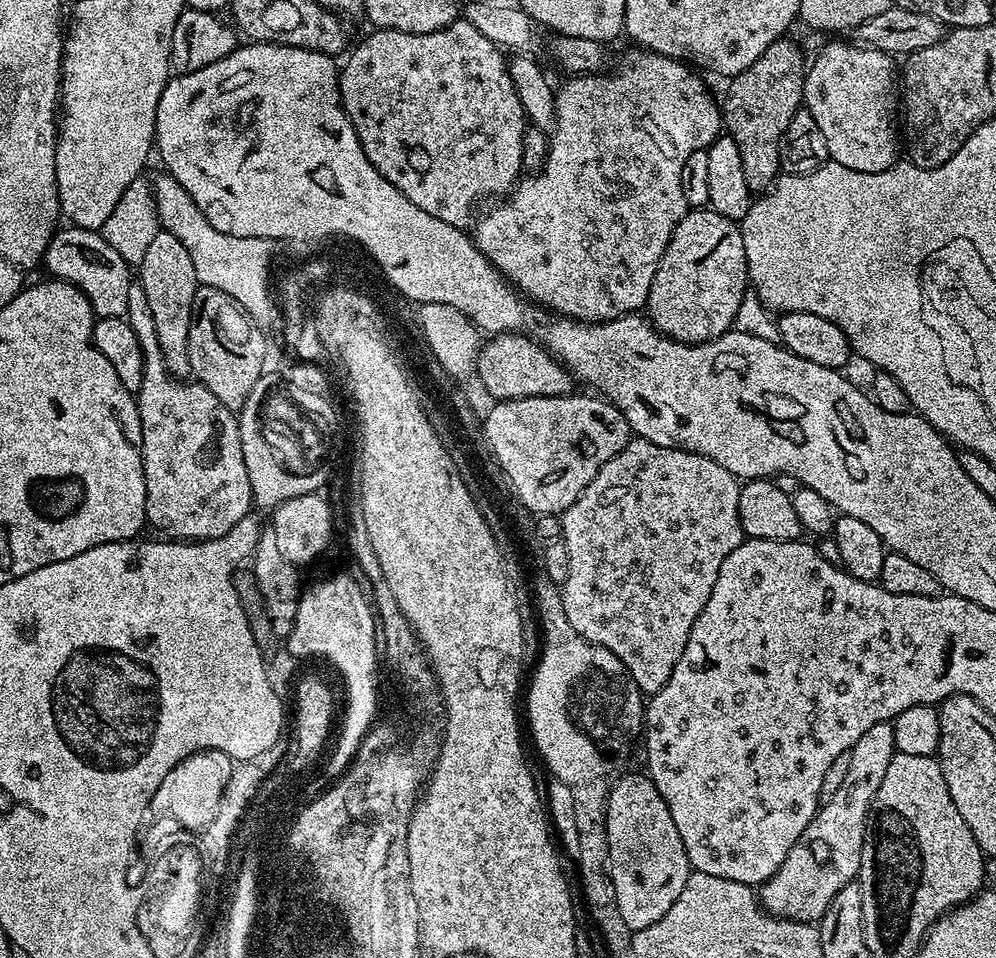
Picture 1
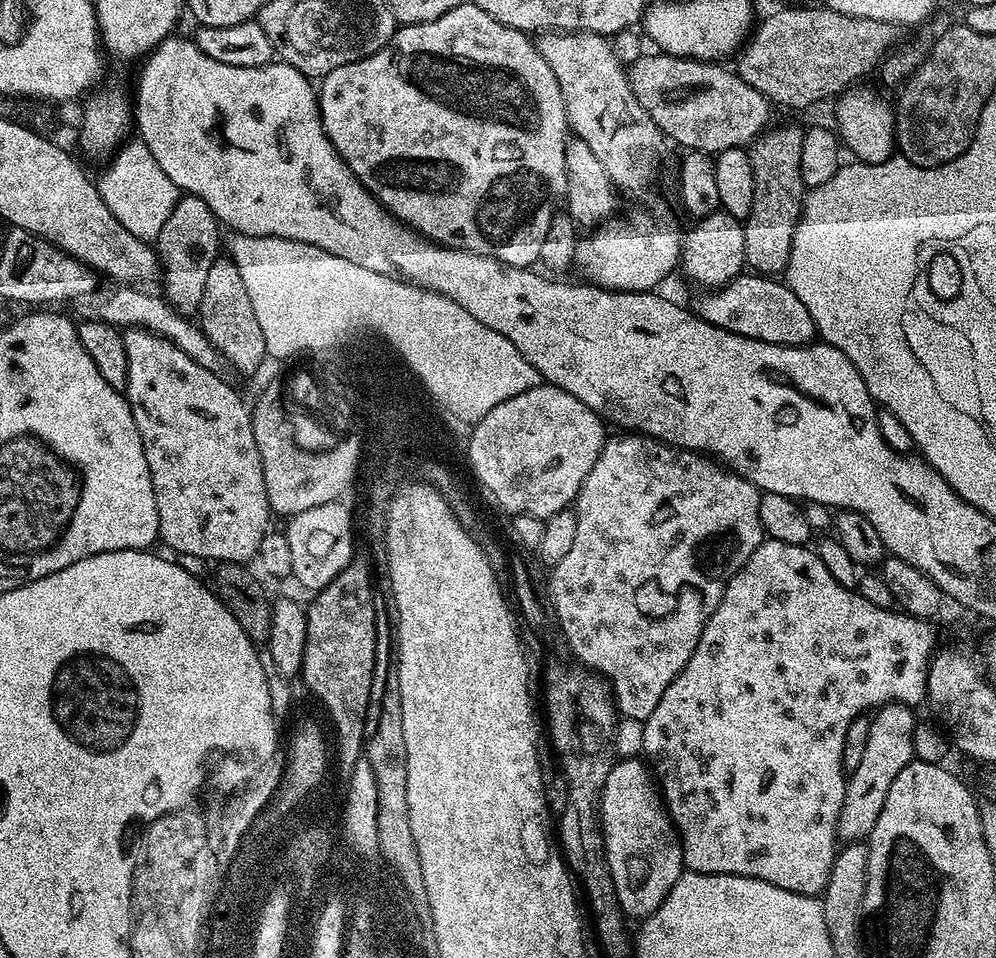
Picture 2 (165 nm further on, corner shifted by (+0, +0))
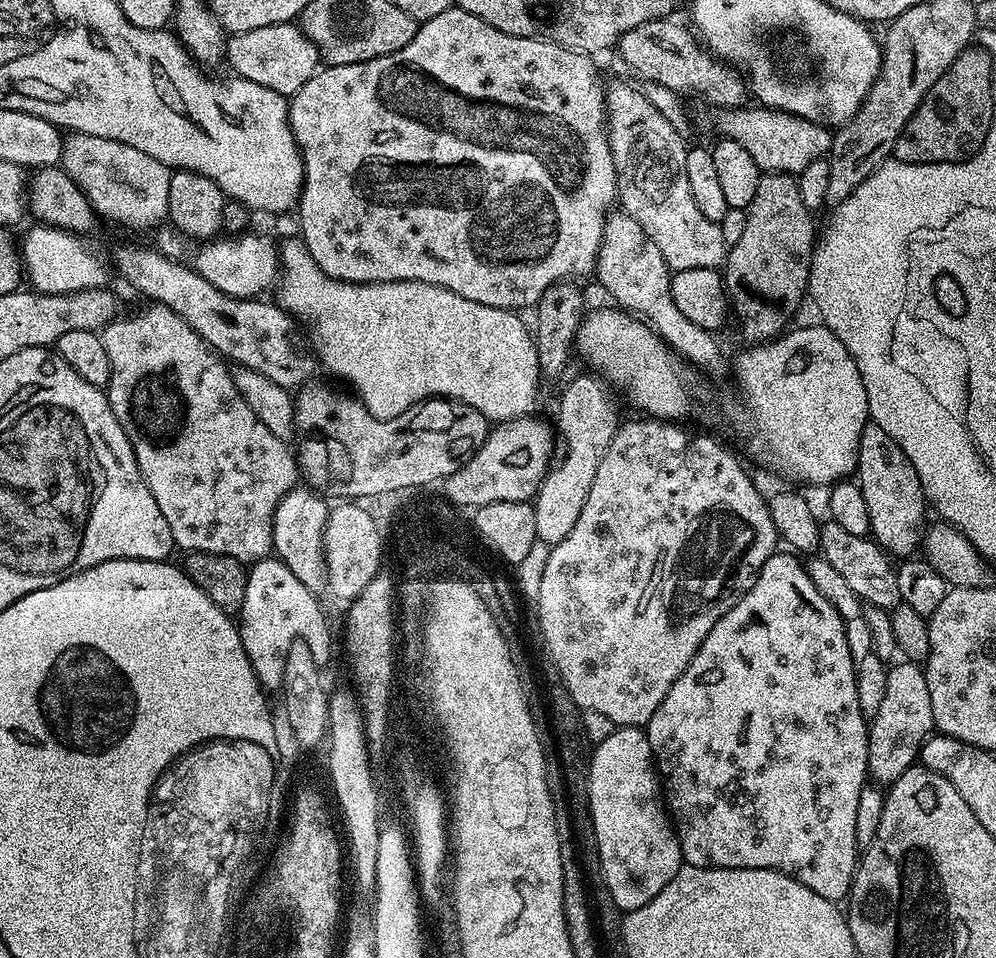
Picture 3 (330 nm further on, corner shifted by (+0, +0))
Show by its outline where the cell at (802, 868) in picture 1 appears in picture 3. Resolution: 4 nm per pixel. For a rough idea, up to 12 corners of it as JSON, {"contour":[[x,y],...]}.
{"contour":[[893,663],[868,724],[868,774],[890,786],[934,732],[923,667]]}

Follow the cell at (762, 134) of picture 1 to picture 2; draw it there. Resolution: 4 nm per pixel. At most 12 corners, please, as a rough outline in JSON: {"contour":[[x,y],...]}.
{"contour":[[796,124],[769,127],[747,149],[754,206],[744,263],[788,267],[806,189]]}

